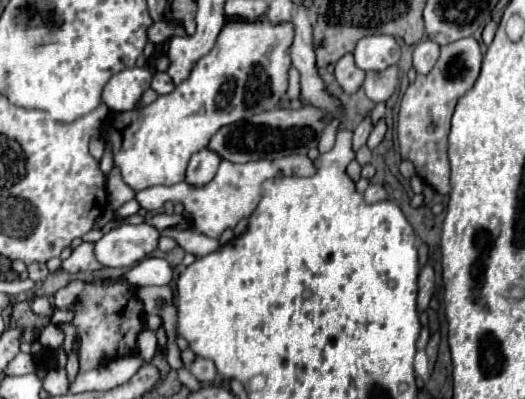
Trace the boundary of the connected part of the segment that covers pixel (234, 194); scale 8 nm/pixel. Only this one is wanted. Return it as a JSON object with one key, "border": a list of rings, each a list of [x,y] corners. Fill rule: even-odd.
{"border":[[[289,155],[287,159],[259,159],[251,163],[227,163],[221,161],[217,175],[203,187],[191,187],[187,181],[181,181],[171,187],[147,187],[137,193],[137,201],[143,209],[147,211],[157,211],[163,207],[165,201],[181,203],[185,207],[185,213],[193,227],[207,235],[207,237],[219,237],[225,229],[233,229],[243,217],[249,217],[259,199],[261,199],[261,183],[265,179],[275,177],[277,173],[283,175],[299,175],[299,177],[309,177],[315,173],[313,161],[307,155]]]}

